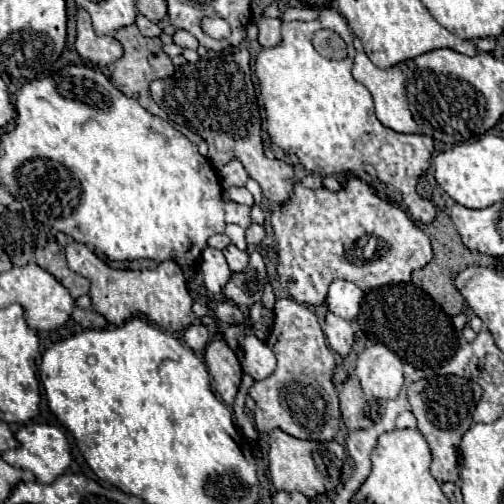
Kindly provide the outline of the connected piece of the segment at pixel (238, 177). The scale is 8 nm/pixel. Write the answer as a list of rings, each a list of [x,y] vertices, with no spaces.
[[[231,159],[219,173],[221,173],[221,179],[223,179],[223,189],[229,189],[233,185],[243,187],[245,181],[249,179],[247,171],[243,169],[241,161],[237,161],[237,159]]]

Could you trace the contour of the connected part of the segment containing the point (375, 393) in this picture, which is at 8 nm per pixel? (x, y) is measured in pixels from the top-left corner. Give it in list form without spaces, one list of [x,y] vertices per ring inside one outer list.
[[[383,343],[367,347],[355,369],[367,397],[395,399],[403,387],[403,363]]]

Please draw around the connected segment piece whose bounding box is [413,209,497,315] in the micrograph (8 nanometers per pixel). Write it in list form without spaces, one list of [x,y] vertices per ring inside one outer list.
[[[441,209],[437,211],[435,221],[429,223],[429,225],[421,225],[421,229],[423,229],[423,231],[427,233],[427,237],[431,239],[431,245],[433,245],[433,261],[427,263],[421,271],[415,271],[415,273],[413,273],[413,283],[415,283],[417,287],[421,287],[425,293],[429,293],[429,295],[433,297],[433,301],[439,303],[439,305],[445,309],[445,313],[449,313],[449,315],[459,315],[459,313],[465,311],[467,305],[465,305],[465,299],[461,297],[461,293],[459,293],[457,287],[455,287],[455,277],[457,277],[457,273],[459,273],[461,269],[465,269],[465,267],[469,267],[469,265],[481,265],[481,267],[493,269],[495,263],[497,263],[497,259],[495,259],[495,257],[487,257],[487,255],[477,253],[477,251],[469,251],[469,249],[461,243],[461,237],[459,237],[459,233],[457,233],[457,229],[455,229],[451,217],[449,217],[445,211],[441,211]]]

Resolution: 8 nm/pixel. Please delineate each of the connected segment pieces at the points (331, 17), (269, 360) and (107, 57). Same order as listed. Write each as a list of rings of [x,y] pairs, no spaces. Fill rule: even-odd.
[[[325,7],[311,23],[283,23],[283,43],[275,49],[261,49],[255,61],[255,75],[265,101],[271,141],[285,153],[295,153],[307,169],[319,167],[321,175],[355,173],[361,165],[373,165],[377,171],[381,169],[383,175],[425,173],[435,155],[433,139],[427,135],[401,135],[381,125],[375,117],[369,89],[357,83],[351,75],[353,57],[353,35],[345,25],[345,19],[331,7]],[[317,29],[333,29],[335,33],[341,33],[349,47],[349,57],[343,61],[321,57],[311,43]]]
[[[255,337],[246,338],[241,345],[245,347],[243,371],[249,373],[255,381],[269,377],[275,369],[275,353]]]
[[[83,9],[77,11],[75,49],[83,59],[87,59],[95,65],[101,65],[101,67],[123,57],[123,45],[111,35],[99,37],[91,27],[91,17]]]

